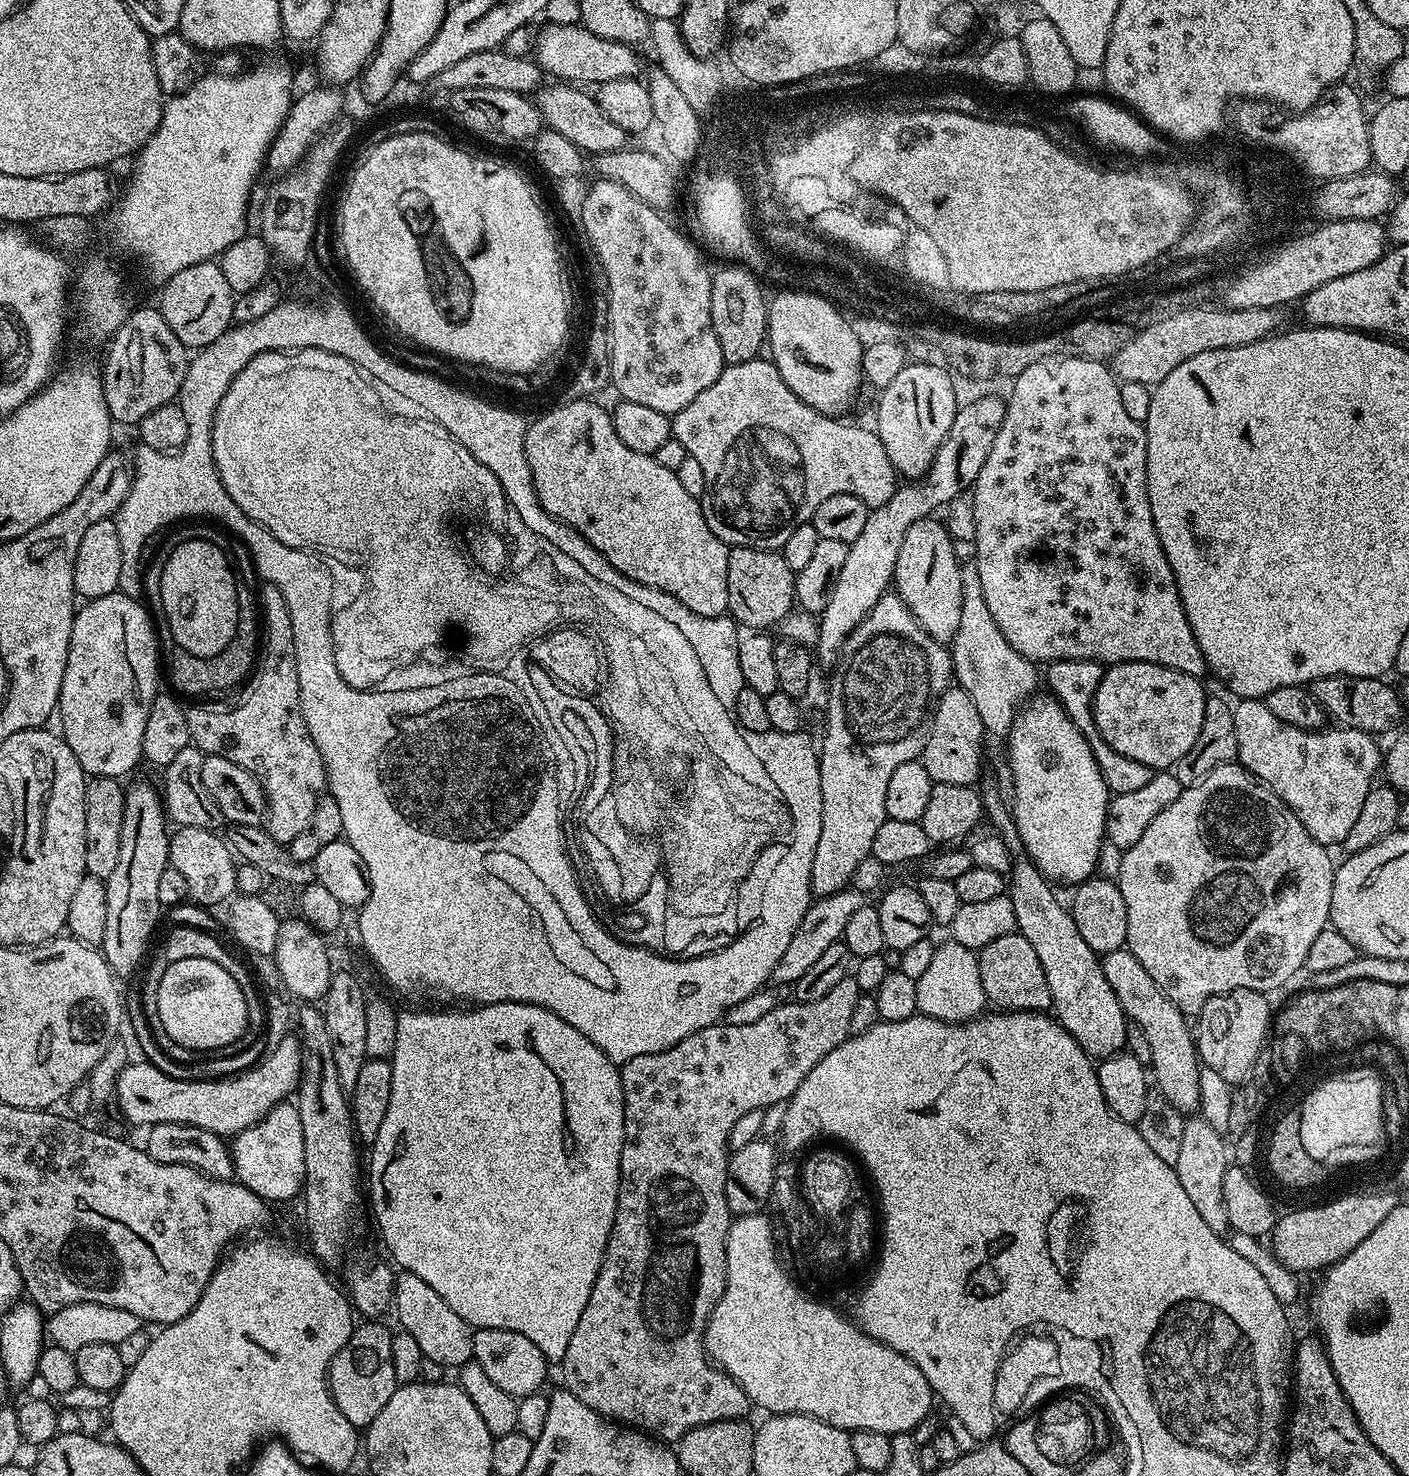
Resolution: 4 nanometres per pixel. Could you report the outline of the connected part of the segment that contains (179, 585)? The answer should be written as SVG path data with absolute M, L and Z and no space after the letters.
M184 544L162 570L162 619L168 623L177 649L210 658L221 654L236 637L240 589L228 554L224 548L216 551L211 544Z

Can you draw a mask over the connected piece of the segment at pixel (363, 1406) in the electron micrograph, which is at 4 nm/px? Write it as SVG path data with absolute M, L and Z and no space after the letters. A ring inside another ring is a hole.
M364 1322L357 1327L351 1338L336 1351L332 1365L328 1368L328 1387L332 1400L346 1414L346 1422L353 1424L356 1429L367 1429L369 1424L378 1418L378 1413L386 1402L390 1402L390 1394L398 1387L392 1361L393 1333L387 1332L380 1322Z

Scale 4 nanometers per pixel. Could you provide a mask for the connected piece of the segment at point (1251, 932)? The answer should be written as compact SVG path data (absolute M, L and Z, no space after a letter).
M1229 762L1219 764L1214 770L1206 773L1197 784L1189 784L1181 791L1180 796L1134 842L1134 846L1127 849L1120 857L1120 875L1118 883L1122 890L1122 898L1126 898L1126 934L1128 951L1146 966L1146 974L1158 982L1158 986L1176 1003L1180 1011L1185 1014L1199 1014L1203 1008L1217 996L1235 994L1241 988L1249 988L1255 992L1271 993L1271 988L1280 988L1299 968L1303 969L1308 963L1310 948L1322 930L1329 927L1330 898L1332 897L1332 877L1334 875L1334 860L1325 845L1319 844L1306 830L1306 826L1278 798L1266 784L1260 783L1243 764Z

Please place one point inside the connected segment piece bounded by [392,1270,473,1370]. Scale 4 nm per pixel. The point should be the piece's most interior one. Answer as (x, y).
(445, 1339)

